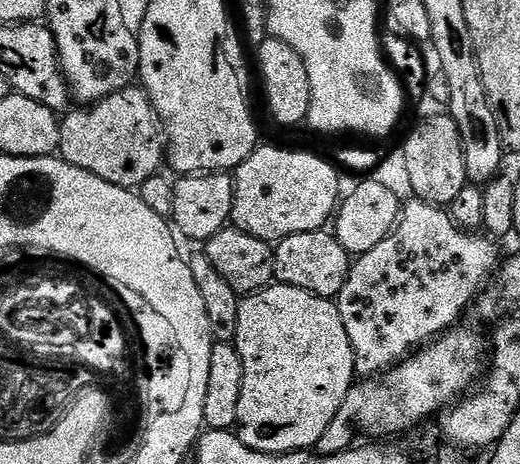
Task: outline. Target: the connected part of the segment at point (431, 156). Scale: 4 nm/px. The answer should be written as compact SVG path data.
M448 114L433 116L419 125L402 145L406 154L413 196L418 201L446 207L469 184L458 125Z

